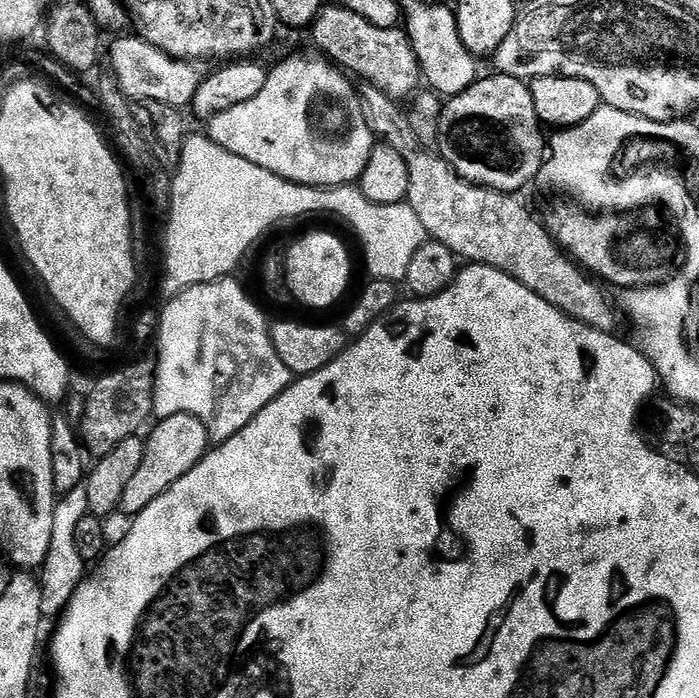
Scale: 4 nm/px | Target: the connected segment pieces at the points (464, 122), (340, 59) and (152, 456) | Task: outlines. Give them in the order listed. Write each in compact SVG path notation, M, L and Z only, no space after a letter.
M491 74L485 78L477 79L476 83L465 90L462 94L451 97L443 105L440 117L438 119L438 133L440 132L440 149L438 149L439 155L443 160L455 170L457 176L462 180L468 181L469 184L479 184L486 188L493 188L495 192L507 192L509 194L519 193L519 188L524 188L532 179L537 175L541 175L542 169L545 165L546 159L546 136L544 138L545 129L540 123L538 114L534 110L534 98L532 97L531 87L525 81L518 78L510 78L509 76L502 76L499 74Z
M332 2L320 9L318 18L310 25L311 32L313 42L325 52L321 53L331 63L351 74L357 81L365 80L365 85L384 92L393 100L403 101L421 87L420 63L414 54L412 43L408 40L407 31L399 27L374 26L366 22L366 18Z
M174 414L165 420L157 419L155 423L151 425L152 433L144 440L142 463L122 494L118 512L127 518L142 514L142 510L146 510L154 498L166 494L166 490L170 490L170 486L174 486L182 474L190 474L190 470L194 470L194 466L198 466L200 459L210 450L206 426L202 426L202 422L190 414Z

